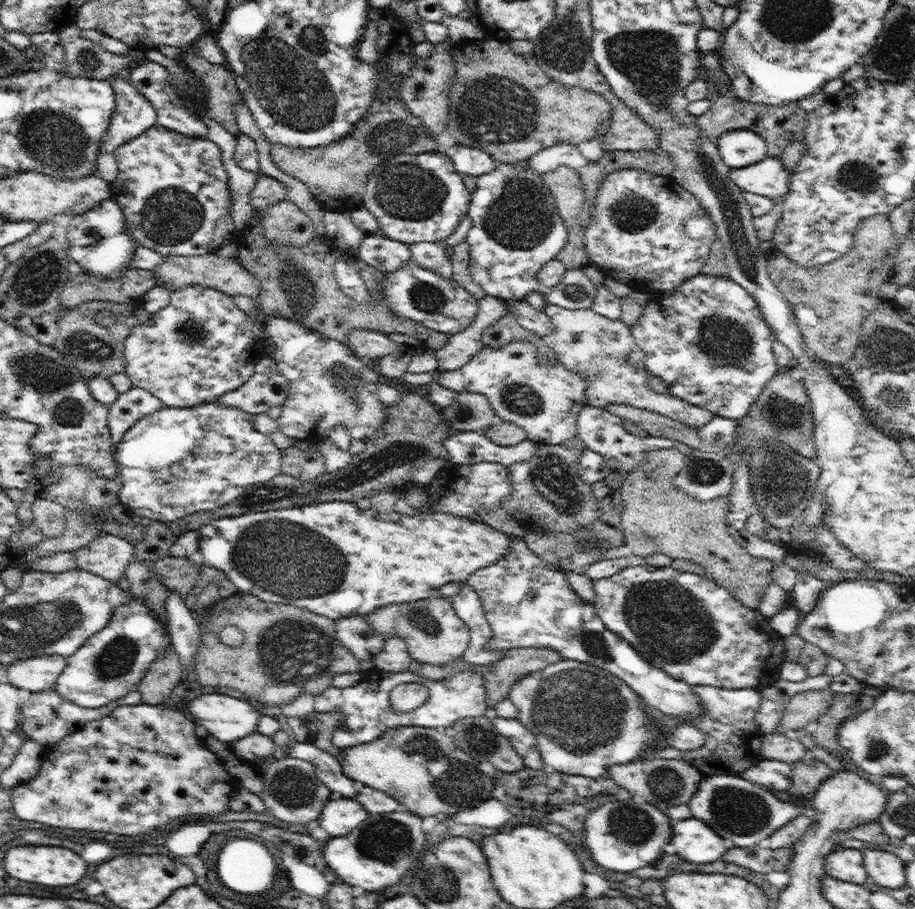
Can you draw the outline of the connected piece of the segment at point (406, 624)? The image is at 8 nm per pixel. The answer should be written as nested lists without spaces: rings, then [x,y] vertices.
[[[436,596],[380,607],[365,619],[385,639],[389,636],[403,638],[413,660],[424,664],[440,666],[461,658],[469,643],[469,628],[456,614],[449,597]]]

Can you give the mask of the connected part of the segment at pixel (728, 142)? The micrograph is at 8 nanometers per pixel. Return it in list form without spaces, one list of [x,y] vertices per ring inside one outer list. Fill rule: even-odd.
[[[749,129],[725,132],[716,143],[722,160],[731,168],[756,164],[768,155],[762,137]]]

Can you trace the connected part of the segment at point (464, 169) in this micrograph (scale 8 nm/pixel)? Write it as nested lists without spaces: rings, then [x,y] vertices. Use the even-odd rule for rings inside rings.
[[[456,144],[444,151],[462,175],[480,176],[495,169],[496,161],[483,150]]]

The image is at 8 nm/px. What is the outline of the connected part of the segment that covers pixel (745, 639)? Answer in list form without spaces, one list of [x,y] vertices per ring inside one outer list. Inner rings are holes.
[[[628,566],[614,576],[595,581],[595,595],[593,606],[606,628],[627,640],[650,664],[692,687],[708,685],[728,690],[761,690],[781,678],[781,664],[785,661],[784,638],[771,627],[767,616],[744,606],[726,587],[711,578],[680,572],[670,566]]]

